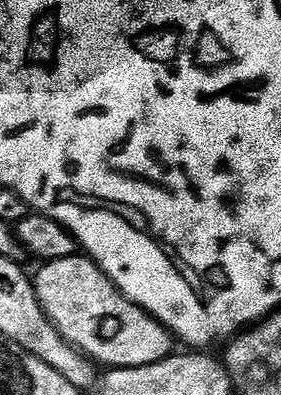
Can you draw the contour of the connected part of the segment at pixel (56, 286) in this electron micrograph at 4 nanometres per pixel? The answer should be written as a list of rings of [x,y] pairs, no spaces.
[[[76,254],[60,260],[48,260],[42,265],[39,273],[34,273],[33,283],[39,305],[47,313],[47,317],[55,324],[60,334],[74,348],[91,357],[100,365],[107,364],[112,368],[136,368],[149,366],[167,359],[172,355],[173,337],[160,320],[153,319],[141,306],[133,303],[128,296],[117,287],[99,265],[86,254]]]

